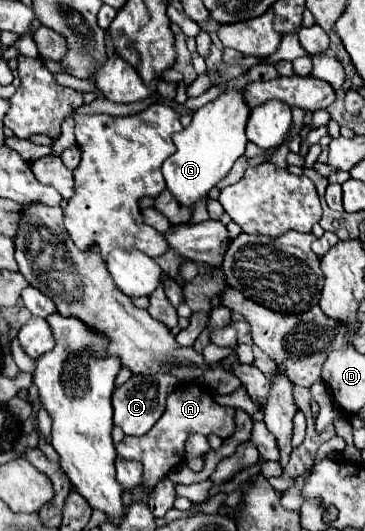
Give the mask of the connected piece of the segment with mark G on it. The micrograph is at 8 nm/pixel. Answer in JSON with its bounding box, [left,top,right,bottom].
[162,89,250,211]

